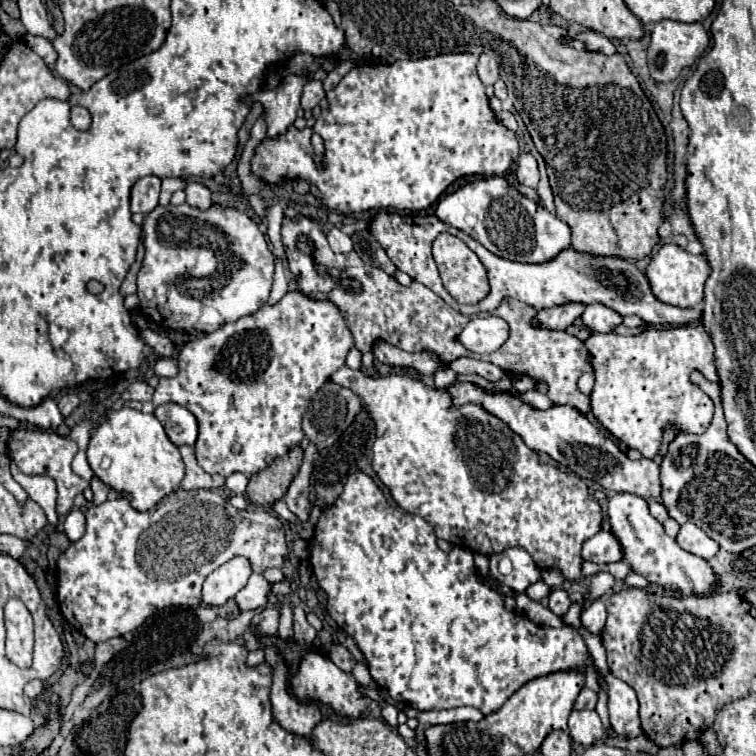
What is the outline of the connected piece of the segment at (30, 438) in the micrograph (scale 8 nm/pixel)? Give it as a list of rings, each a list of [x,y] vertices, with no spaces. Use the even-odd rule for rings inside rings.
[[[14,430],[14,432],[10,432],[10,438],[8,438],[8,450],[12,452],[14,462],[22,472],[46,474],[46,476],[52,476],[56,480],[60,514],[70,512],[74,506],[74,496],[90,486],[90,480],[84,480],[72,472],[70,464],[78,452],[78,446],[76,446],[76,442],[72,442],[64,436],[58,436],[58,434],[46,432],[46,430]]]

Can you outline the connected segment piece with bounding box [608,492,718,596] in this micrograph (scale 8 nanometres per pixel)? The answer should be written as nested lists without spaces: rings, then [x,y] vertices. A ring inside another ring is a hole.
[[[618,492],[608,500],[608,520],[612,526],[614,536],[618,536],[618,542],[624,550],[624,562],[632,566],[632,570],[644,578],[648,578],[652,584],[658,584],[662,588],[674,588],[678,590],[678,596],[690,596],[690,594],[712,594],[718,588],[714,570],[708,566],[706,560],[700,556],[694,556],[678,546],[674,538],[670,538],[662,524],[650,514],[648,502],[636,494]]]

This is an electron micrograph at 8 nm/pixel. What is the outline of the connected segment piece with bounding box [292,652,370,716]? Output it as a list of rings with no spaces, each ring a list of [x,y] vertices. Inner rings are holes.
[[[316,652],[304,654],[304,658],[298,666],[298,672],[292,676],[292,688],[300,700],[324,702],[324,704],[332,706],[342,716],[360,716],[362,710],[370,704],[370,700],[360,694],[358,684],[356,684],[352,674],[342,672],[340,668],[336,668],[336,664],[330,658],[316,654]]]

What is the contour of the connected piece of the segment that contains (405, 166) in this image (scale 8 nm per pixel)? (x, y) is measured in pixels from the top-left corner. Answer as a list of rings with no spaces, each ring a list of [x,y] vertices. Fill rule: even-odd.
[[[442,54],[436,58],[426,58],[426,60],[396,60],[394,64],[380,64],[380,66],[356,66],[352,68],[336,88],[332,88],[330,92],[326,92],[326,100],[328,100],[328,108],[320,114],[318,122],[314,128],[304,128],[304,130],[296,130],[290,128],[290,132],[286,132],[284,136],[280,136],[278,140],[262,140],[262,144],[256,148],[256,154],[252,158],[252,172],[256,176],[260,176],[264,182],[274,184],[280,178],[302,178],[314,186],[318,186],[318,190],[324,196],[324,204],[330,210],[336,212],[364,212],[364,210],[386,210],[386,208],[396,208],[396,210],[426,210],[430,208],[442,194],[444,190],[460,176],[492,176],[492,174],[504,174],[510,164],[518,158],[518,142],[514,132],[510,132],[506,126],[502,126],[494,112],[488,106],[488,98],[484,92],[484,84],[478,78],[476,72],[476,62],[478,58],[472,54]],[[318,132],[324,140],[326,146],[326,168],[318,170],[314,160],[312,160],[312,146],[310,146],[310,136]]]

